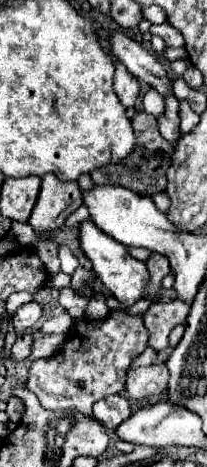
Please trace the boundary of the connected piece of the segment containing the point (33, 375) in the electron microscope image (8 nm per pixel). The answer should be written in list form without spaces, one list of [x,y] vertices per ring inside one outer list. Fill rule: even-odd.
[[[111,309],[109,315],[99,323],[79,319],[77,325],[71,329],[71,335],[63,341],[63,351],[57,351],[53,357],[37,359],[31,363],[29,377],[27,377],[25,385],[29,391],[33,391],[39,397],[43,409],[73,411],[73,413],[81,413],[81,415],[93,419],[93,405],[99,399],[125,389],[125,373],[127,373],[129,365],[133,363],[133,359],[145,351],[147,339],[149,339],[149,335],[147,335],[143,317],[141,315],[129,315],[123,309]]]

